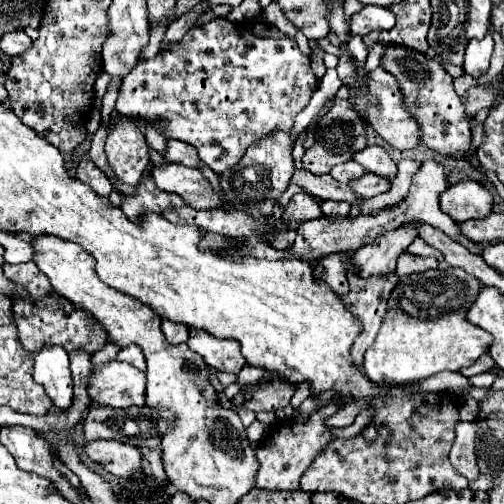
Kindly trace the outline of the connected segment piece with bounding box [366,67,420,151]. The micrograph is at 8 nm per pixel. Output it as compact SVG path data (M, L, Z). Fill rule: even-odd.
M378 67L370 73L370 79L366 79L368 89L372 91L372 95L378 97L380 105L376 105L370 115L368 115L368 123L370 127L384 139L388 141L394 149L400 151L408 151L420 145L420 135L418 135L418 127L416 127L416 119L412 119L412 111L408 111L408 105L404 103L404 95L400 95L400 87L396 83L396 79L384 71L384 67Z

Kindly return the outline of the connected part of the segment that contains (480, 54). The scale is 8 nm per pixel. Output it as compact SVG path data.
M488 33L484 39L472 39L466 47L466 55L464 55L464 71L472 77L480 77L482 73L488 71L490 67L490 57L492 57L492 49L494 49L494 39Z

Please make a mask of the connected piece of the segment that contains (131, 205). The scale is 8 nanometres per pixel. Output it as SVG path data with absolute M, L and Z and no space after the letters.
M144 173L144 177L140 179L140 183L136 185L136 195L128 195L122 201L122 211L128 219L140 219L140 215L146 215L148 211L152 213L162 213L166 209L172 207L184 207L184 199L180 199L178 195L160 191L156 187L156 183L152 181L150 173Z

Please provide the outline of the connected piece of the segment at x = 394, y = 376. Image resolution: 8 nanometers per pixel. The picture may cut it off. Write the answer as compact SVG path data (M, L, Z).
M440 263L436 269L424 271L424 279L402 279L388 299L388 313L382 321L380 333L374 341L374 345L364 355L364 373L374 383L418 383L420 379L426 379L430 375L436 375L440 371L460 371L462 367L470 367L492 343L492 335L484 329L468 323L466 313L468 307L476 301L476 295L480 293L482 281L478 281L474 275L468 275L466 271L458 267L450 267L448 263Z

